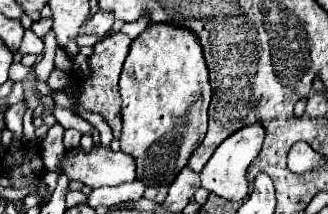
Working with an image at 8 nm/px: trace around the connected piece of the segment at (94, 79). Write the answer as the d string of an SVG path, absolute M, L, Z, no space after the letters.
M114 33L108 35L106 39L102 39L100 43L94 45L94 53L88 57L88 65L90 65L90 73L86 75L86 79L78 85L78 99L82 109L98 113L106 119L106 123L110 125L110 129L114 131L114 137L120 139L120 93L118 93L118 77L122 71L122 63L128 55L128 47L130 47L132 39L124 33Z

